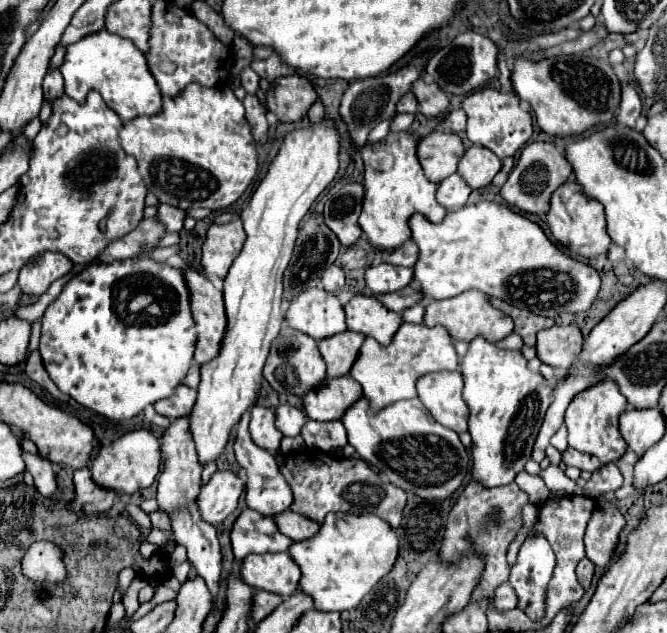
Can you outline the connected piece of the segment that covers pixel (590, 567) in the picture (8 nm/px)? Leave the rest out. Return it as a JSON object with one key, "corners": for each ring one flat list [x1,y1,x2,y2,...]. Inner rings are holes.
{"corners":[[584,558,578,566,576,566,576,576,578,576,578,582,582,588,590,588,590,582,592,582,592,576,594,576,594,564]]}

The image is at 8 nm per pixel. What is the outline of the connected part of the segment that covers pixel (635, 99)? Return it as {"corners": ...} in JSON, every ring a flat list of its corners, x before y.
{"corners":[[624,82,622,84,622,104,620,104,620,112,618,112,616,120,628,128,634,128,640,112,642,112,642,102,640,102,636,88,632,88]]}

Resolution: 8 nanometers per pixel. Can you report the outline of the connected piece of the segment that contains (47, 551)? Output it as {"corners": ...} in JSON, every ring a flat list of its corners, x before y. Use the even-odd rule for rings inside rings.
{"corners":[[34,542,22,558,22,574,40,582,62,582,66,568,62,550,50,542]]}

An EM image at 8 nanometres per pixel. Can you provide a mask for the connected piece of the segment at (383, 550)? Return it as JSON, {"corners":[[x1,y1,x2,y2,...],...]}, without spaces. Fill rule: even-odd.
{"corners":[[330,512,312,538,294,542,288,554,302,570,300,592,314,600,320,612,342,612,356,608,372,586,390,572,398,556,398,536,378,516,350,516]]}

